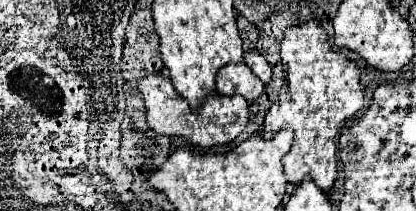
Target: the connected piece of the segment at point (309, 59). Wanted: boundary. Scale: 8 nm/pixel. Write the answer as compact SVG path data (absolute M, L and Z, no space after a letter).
M308 20L304 24L290 26L284 32L284 40L282 40L282 46L280 46L280 56L282 56L282 70L286 72L286 76L284 76L286 84L284 84L284 88L280 90L278 98L274 100L274 104L270 106L270 110L266 114L262 134L266 138L270 138L280 128L290 126L294 130L294 144L292 144L290 152L282 158L288 182L296 186L306 176L310 176L312 180L316 180L318 188L328 192L337 176L336 136L338 136L342 124L346 120L350 120L362 108L362 102L364 102L362 88L360 88L360 68L358 68L358 64L350 62L344 54L338 54L338 52L332 50L332 46L328 44L328 32L322 28L322 24L318 20Z

